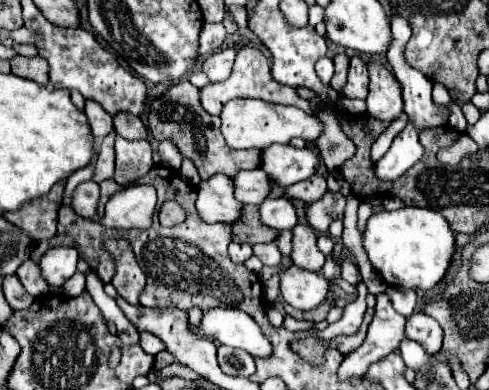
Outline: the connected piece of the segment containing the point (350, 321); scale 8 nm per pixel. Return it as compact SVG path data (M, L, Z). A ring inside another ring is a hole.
M358 283L358 299L348 303L342 311L340 321L328 325L322 333L312 333L312 335L340 335L340 333L356 333L356 327L360 327L364 311L366 311L366 295L368 289L364 283Z

